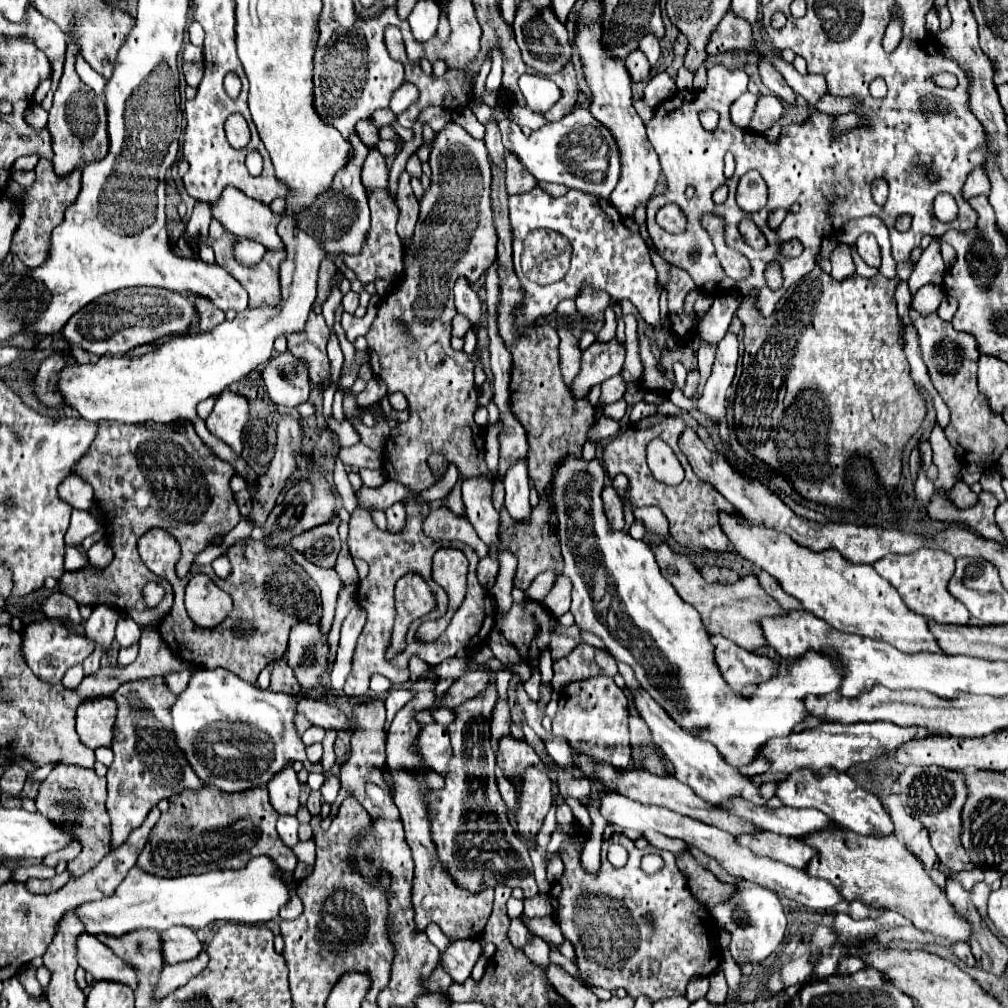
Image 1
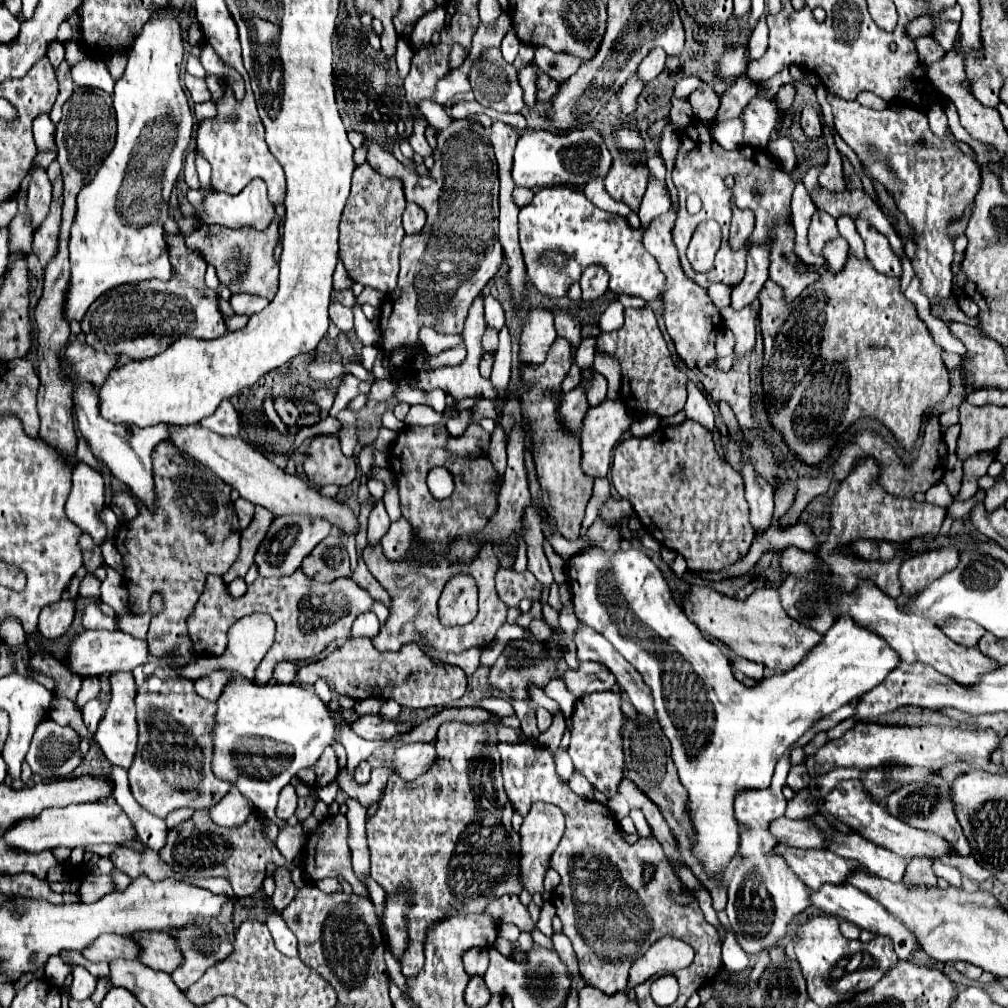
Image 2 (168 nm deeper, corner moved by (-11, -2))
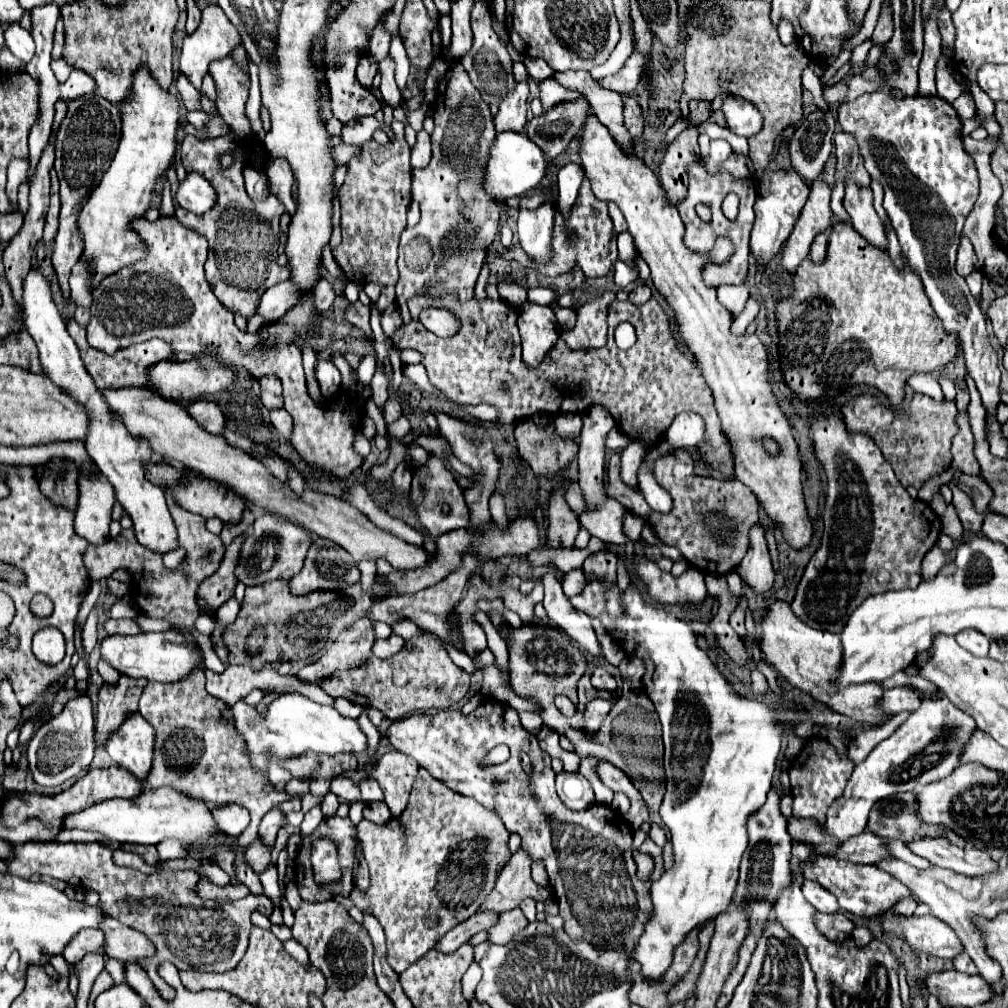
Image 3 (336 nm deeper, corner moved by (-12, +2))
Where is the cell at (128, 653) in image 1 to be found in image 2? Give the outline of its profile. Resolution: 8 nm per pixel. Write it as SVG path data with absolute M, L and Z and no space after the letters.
M119 672L110 676L110 682L112 682L110 685L113 700L109 702L109 708L95 730L95 740L111 764L129 768L137 750L137 722L135 722L135 702L133 702L135 681L131 672Z

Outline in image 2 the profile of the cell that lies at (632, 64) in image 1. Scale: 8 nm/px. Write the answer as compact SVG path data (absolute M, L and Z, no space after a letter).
M633 74L633 76L625 82L625 86L623 86L621 92L619 92L619 102L621 102L623 114L631 114L631 112L635 110L635 100L637 100L637 96L641 94L643 88L645 88L645 82L643 82L637 74Z

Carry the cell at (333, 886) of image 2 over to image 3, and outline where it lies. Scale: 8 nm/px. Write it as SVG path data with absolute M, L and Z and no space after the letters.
M418 768L406 810L382 826L362 820L358 824L358 838L362 842L364 858L370 866L370 888L354 890L352 896L346 898L335 895L333 899L344 904L346 910L358 906L360 912L370 912L374 918L378 918L386 934L386 960L398 974L402 974L412 962L432 950L448 930L478 910L478 906L494 888L498 872L512 856L508 850L510 834L496 814L480 806L476 800L452 792L446 788L446 784L432 778L424 768Z

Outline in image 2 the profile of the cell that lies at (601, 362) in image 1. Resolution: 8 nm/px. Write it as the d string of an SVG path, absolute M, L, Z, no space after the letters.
M585 368L581 372L581 382L567 394L563 394L561 400L561 408L559 408L559 416L565 422L565 426L571 430L581 428L585 412L591 408L587 402L587 388L593 380L593 368Z

